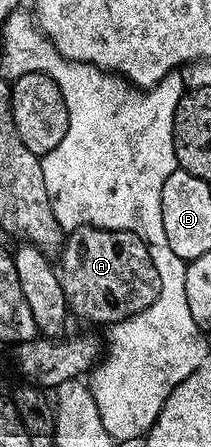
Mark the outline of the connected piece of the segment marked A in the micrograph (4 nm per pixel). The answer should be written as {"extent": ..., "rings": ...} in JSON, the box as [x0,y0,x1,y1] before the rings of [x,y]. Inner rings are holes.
{"extent":[57,225,159,327],"rings":[[[82,225],[70,230],[61,246],[63,254],[57,260],[57,272],[68,310],[76,318],[100,321],[103,327],[110,327],[117,321],[145,311],[145,307],[149,307],[159,297],[159,266],[152,250],[150,253],[147,249],[150,249],[148,242],[127,229],[98,229],[92,225]]]}

